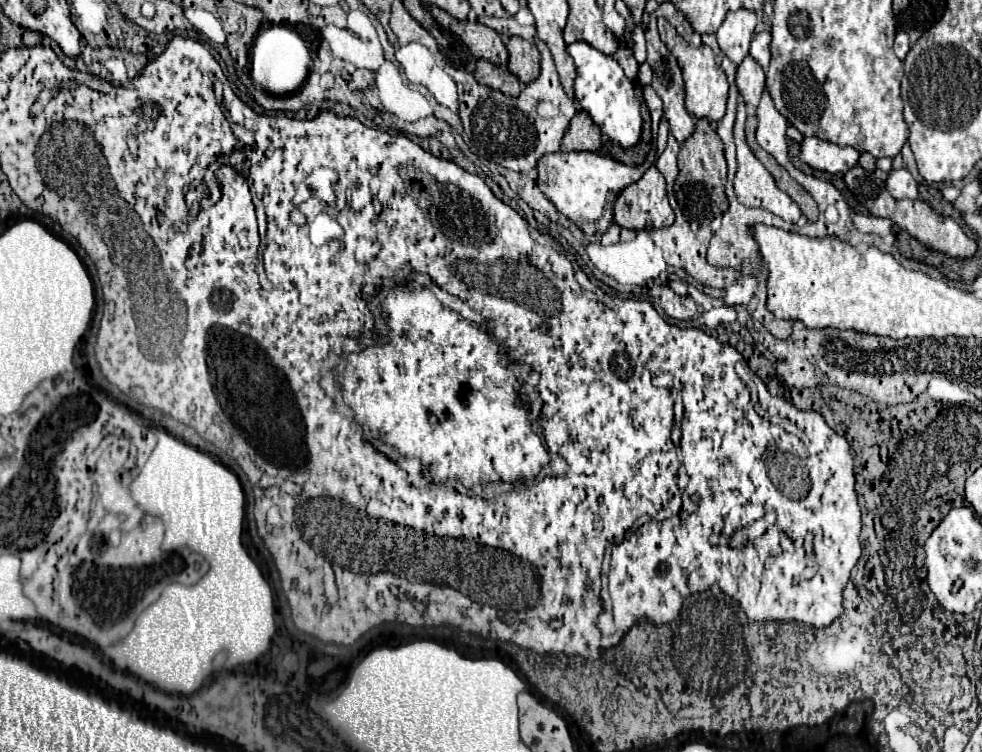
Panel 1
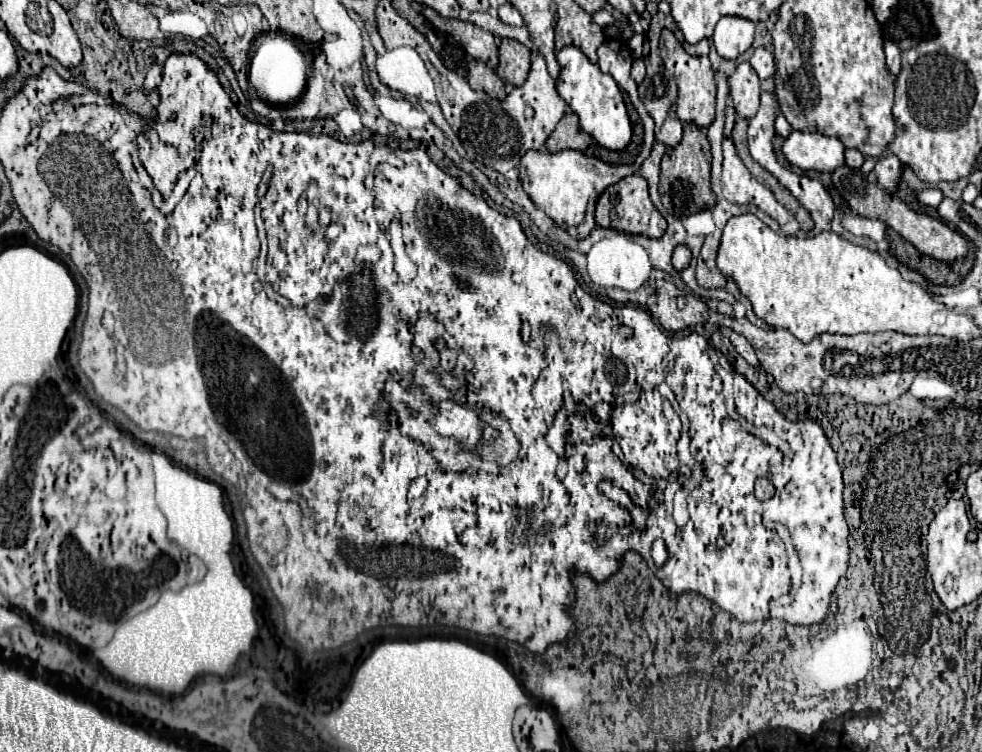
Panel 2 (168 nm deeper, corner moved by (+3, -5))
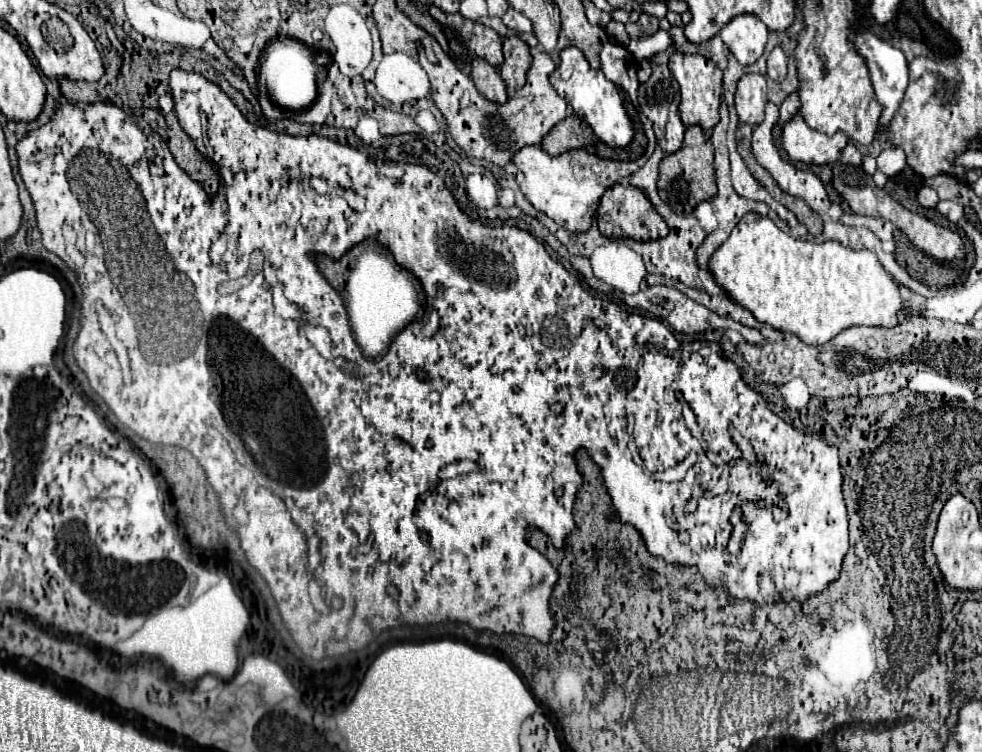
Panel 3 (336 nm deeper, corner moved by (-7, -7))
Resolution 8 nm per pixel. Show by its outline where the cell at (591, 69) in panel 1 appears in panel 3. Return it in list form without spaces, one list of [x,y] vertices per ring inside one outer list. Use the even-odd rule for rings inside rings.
[[[565,47],[559,57],[561,57],[559,67],[549,75],[549,83],[555,87],[555,91],[565,99],[567,105],[573,107],[573,113],[581,121],[585,121],[603,143],[607,143],[609,147],[629,145],[629,141],[633,139],[633,127],[617,87],[603,75],[601,69],[599,71],[591,69],[583,53],[579,53],[579,49]]]

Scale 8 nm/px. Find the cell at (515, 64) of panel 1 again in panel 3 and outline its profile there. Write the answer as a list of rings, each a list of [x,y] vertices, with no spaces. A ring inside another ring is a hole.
[[[507,37],[503,41],[503,55],[505,55],[505,61],[503,61],[499,73],[509,89],[519,91],[523,87],[527,69],[531,67],[529,47],[519,37]]]

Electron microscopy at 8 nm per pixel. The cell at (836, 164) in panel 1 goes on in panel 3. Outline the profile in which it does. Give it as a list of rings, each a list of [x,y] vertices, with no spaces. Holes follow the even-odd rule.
[[[795,113],[789,121],[783,123],[781,145],[795,161],[823,165],[839,159],[839,149],[847,145],[847,137],[839,131],[831,137],[819,133],[805,123],[801,113]]]

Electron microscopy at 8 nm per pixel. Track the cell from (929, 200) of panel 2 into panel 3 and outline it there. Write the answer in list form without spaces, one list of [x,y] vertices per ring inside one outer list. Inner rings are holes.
[[[923,185],[923,189],[917,193],[917,199],[919,199],[919,203],[921,203],[923,207],[935,207],[935,205],[939,203],[937,191],[931,189],[931,187],[927,187],[927,185]]]

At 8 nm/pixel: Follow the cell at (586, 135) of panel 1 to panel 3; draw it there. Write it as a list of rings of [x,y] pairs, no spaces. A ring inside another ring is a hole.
[[[569,115],[559,121],[541,141],[541,149],[549,155],[561,155],[571,149],[579,149],[591,143],[591,129],[577,117]]]

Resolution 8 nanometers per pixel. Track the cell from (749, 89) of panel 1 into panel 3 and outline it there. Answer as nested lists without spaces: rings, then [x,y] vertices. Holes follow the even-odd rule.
[[[747,73],[741,77],[735,91],[735,109],[741,123],[759,125],[763,121],[763,107],[767,103],[765,77],[759,73]]]

